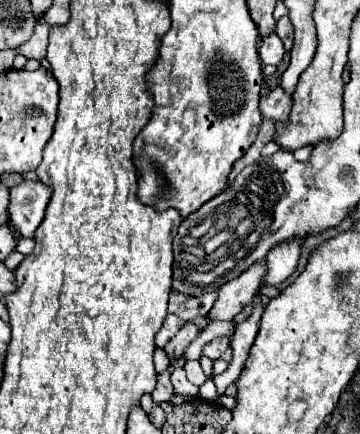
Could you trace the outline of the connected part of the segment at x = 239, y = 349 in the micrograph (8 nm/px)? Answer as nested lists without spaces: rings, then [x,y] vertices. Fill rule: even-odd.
[[[255,298],[251,318],[245,320],[245,322],[241,322],[241,324],[237,324],[237,330],[235,330],[235,334],[231,336],[233,358],[231,358],[231,362],[229,362],[229,368],[227,368],[223,374],[219,374],[219,376],[213,378],[213,382],[215,382],[217,390],[219,390],[219,394],[225,394],[225,390],[227,390],[231,384],[235,384],[237,378],[241,376],[241,372],[243,372],[243,368],[245,368],[245,362],[247,362],[247,358],[249,358],[249,350],[251,350],[253,340],[255,340],[257,330],[259,330],[261,314],[263,314],[261,304],[259,304],[259,300]]]

